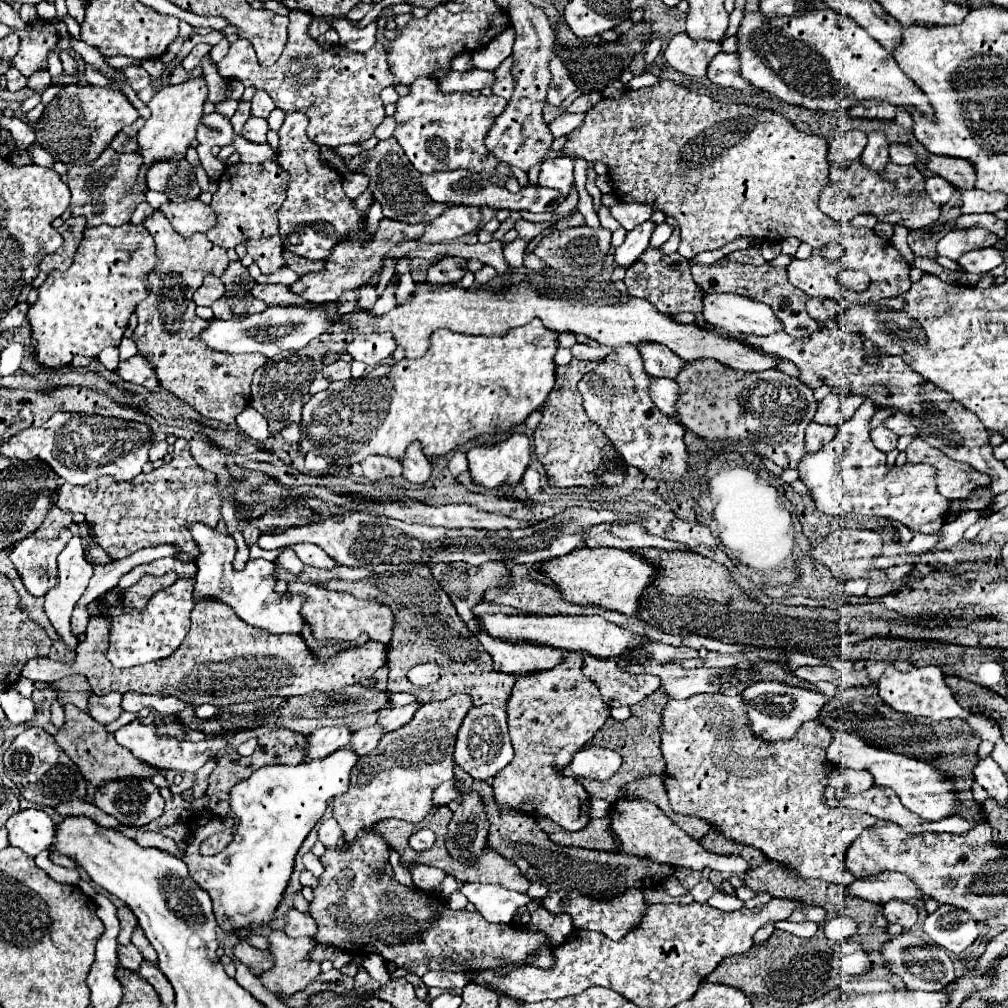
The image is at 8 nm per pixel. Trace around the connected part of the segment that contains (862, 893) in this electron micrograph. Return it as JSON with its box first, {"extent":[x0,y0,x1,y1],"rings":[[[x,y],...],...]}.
{"extent":[851,872,931,904],"rings":[[[881,872],[871,878],[857,878],[855,884],[851,884],[851,894],[875,904],[887,904],[893,898],[903,898],[907,902],[931,898],[923,894],[911,878],[897,872]]]}

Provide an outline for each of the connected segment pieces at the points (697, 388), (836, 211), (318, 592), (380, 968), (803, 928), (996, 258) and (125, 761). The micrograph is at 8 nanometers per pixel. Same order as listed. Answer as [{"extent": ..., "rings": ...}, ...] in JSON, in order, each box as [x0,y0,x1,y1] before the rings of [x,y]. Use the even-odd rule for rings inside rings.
[{"extent":[677,360,817,468],"rings":[[[695,360],[687,362],[687,366],[679,372],[677,384],[681,386],[679,416],[687,430],[695,432],[699,438],[709,442],[719,440],[747,442],[757,456],[767,458],[781,468],[797,468],[797,462],[805,454],[803,446],[805,428],[813,422],[813,416],[817,412],[817,400],[813,398],[813,390],[807,388],[805,384],[799,384],[797,378],[791,378],[779,370],[739,372],[733,368],[725,368],[715,360]]]},{"extent":[819,160,941,230],"rings":[[[861,160],[852,162],[837,184],[825,186],[821,192],[819,208],[833,220],[851,220],[857,214],[873,214],[879,222],[887,224],[899,224],[907,230],[917,230],[933,224],[939,214],[941,206],[933,204],[927,198],[925,192],[925,178],[917,170],[917,166],[899,166],[899,164],[887,164],[885,174],[875,174],[867,170]],[[881,210],[881,212],[879,212]]]},{"extent":[289,580,395,646],"rings":[[[301,580],[289,582],[291,594],[303,594],[307,596],[307,602],[301,608],[301,618],[305,624],[309,624],[311,634],[317,638],[321,646],[329,646],[331,640],[355,640],[361,634],[367,634],[369,640],[389,644],[395,628],[395,616],[387,604],[381,604],[377,600],[359,600],[351,594],[325,590],[313,584],[305,584]]]},{"extent":[363,954,389,984],"rings":[[[379,954],[367,956],[367,958],[363,960],[363,966],[365,966],[365,970],[371,974],[371,978],[377,980],[379,984],[385,984],[385,982],[389,980],[389,974],[387,974],[387,970],[385,970],[385,962],[383,962],[383,958],[381,958]]]},{"extent":[775,920,819,938],"rings":[[[781,920],[781,922],[775,922],[775,928],[777,928],[777,930],[787,930],[787,932],[791,932],[791,934],[799,936],[799,938],[811,938],[811,936],[815,936],[815,932],[817,932],[819,926],[817,926],[815,922],[793,924],[793,922],[789,922],[789,920]]]},{"extent":[959,248,1003,274],"rings":[[[997,248],[971,250],[963,258],[959,258],[959,264],[967,272],[985,274],[985,272],[991,272],[993,268],[997,268],[999,264],[1003,264],[1003,256],[1001,256],[1001,250],[997,250]]]},{"extent":[55,704,163,786],"rings":[[[67,704],[65,706],[65,718],[67,718],[65,728],[59,730],[59,734],[55,736],[55,740],[67,752],[67,756],[71,760],[75,760],[75,764],[79,766],[81,774],[85,776],[85,780],[89,780],[93,786],[103,786],[103,782],[125,778],[125,776],[143,776],[143,778],[149,778],[153,774],[163,774],[161,770],[155,770],[149,764],[139,762],[127,748],[123,748],[123,746],[119,746],[115,742],[113,734],[107,732],[105,726],[101,726],[99,722],[95,722],[89,714],[85,714],[77,706]]]}]

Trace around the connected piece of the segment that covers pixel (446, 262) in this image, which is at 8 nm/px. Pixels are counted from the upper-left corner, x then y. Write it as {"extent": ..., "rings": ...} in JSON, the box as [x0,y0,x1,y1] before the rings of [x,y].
{"extent":[427,256,467,284],"rings":[[[445,256],[437,264],[433,264],[427,272],[429,284],[459,284],[459,280],[467,274],[467,260]]]}

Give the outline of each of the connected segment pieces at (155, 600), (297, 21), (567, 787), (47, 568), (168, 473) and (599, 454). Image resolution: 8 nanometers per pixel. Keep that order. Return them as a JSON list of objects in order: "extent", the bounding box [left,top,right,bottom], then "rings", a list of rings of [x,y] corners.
[{"extent":[97,578,193,668],"rings":[[[181,578],[173,586],[163,588],[151,596],[147,608],[143,610],[129,610],[123,606],[123,590],[109,590],[97,598],[99,616],[111,620],[109,630],[109,652],[107,658],[113,662],[115,668],[131,668],[139,664],[147,664],[153,660],[163,660],[171,656],[179,644],[183,642],[185,634],[189,632],[189,614],[193,608],[193,580]]]},{"extent":[217,10,395,148],"rings":[[[291,10],[285,50],[271,68],[263,68],[257,62],[251,44],[239,38],[231,44],[227,56],[217,64],[217,70],[223,80],[237,80],[243,86],[265,90],[283,112],[297,110],[307,114],[307,136],[317,146],[335,148],[339,144],[369,140],[385,116],[381,90],[395,84],[395,76],[387,66],[385,48],[377,42],[369,52],[351,52],[343,46],[325,50],[315,38],[309,36],[311,22],[312,18],[307,12]]]},{"extent":[493,652,609,832],"rings":[[[567,652],[563,664],[555,666],[553,670],[533,672],[517,678],[511,690],[511,696],[507,700],[509,736],[515,748],[515,758],[493,780],[493,794],[495,794],[495,804],[499,811],[513,809],[534,818],[551,818],[555,824],[559,824],[569,832],[577,832],[587,826],[591,798],[585,792],[585,788],[577,782],[577,778],[561,774],[561,768],[555,766],[555,756],[565,746],[585,746],[609,718],[609,706],[601,700],[599,688],[583,676],[581,664],[583,664],[581,652]]]},{"extent":[9,528,71,596],"rings":[[[63,528],[55,540],[41,540],[33,534],[11,550],[9,558],[31,596],[45,596],[57,584],[57,554],[65,548],[69,538],[71,532],[67,528]]]},{"extent":[53,438,221,562],"rings":[[[177,438],[175,458],[169,464],[163,464],[149,474],[139,474],[131,480],[103,476],[83,486],[63,482],[53,496],[53,504],[73,514],[85,514],[93,536],[89,544],[101,546],[113,560],[127,558],[141,548],[173,544],[179,550],[177,558],[181,562],[193,562],[201,550],[191,532],[187,532],[187,524],[203,522],[215,528],[221,518],[217,478],[193,460],[189,444],[183,438]]]},{"extent":[533,358,623,488],"rings":[[[599,358],[599,360],[571,360],[569,364],[555,368],[557,382],[551,390],[551,396],[547,396],[547,400],[543,404],[543,410],[541,410],[543,418],[533,432],[535,456],[537,456],[539,464],[545,468],[549,486],[555,486],[555,488],[573,488],[573,486],[595,488],[595,486],[619,486],[619,484],[623,484],[623,458],[619,456],[619,452],[615,452],[615,446],[611,444],[611,440],[607,440],[607,436],[603,436],[603,432],[599,432],[599,428],[595,428],[595,422],[589,420],[589,416],[583,408],[581,394],[577,390],[579,380],[587,372],[597,368],[599,362],[603,362],[603,358]]]}]

